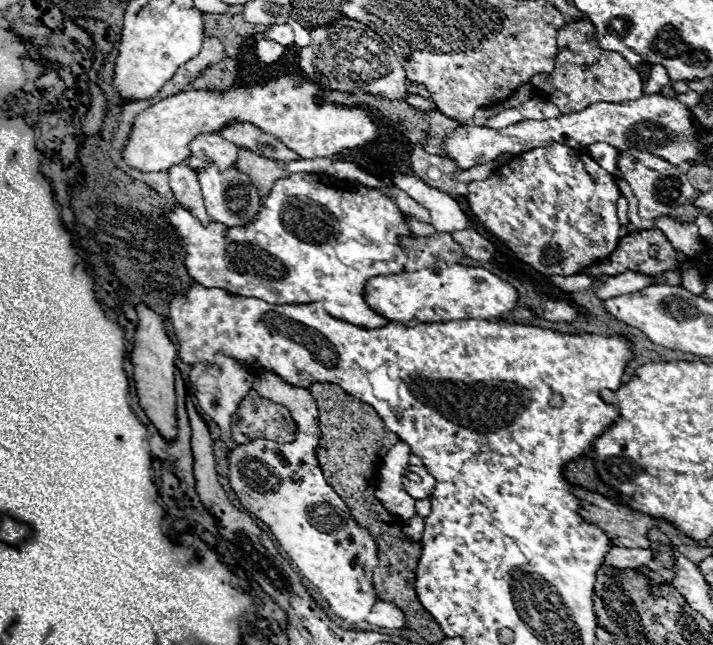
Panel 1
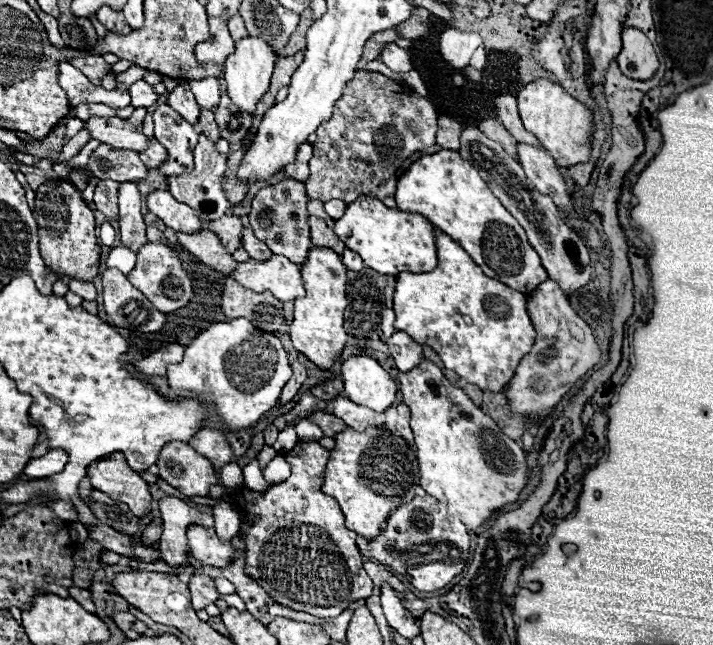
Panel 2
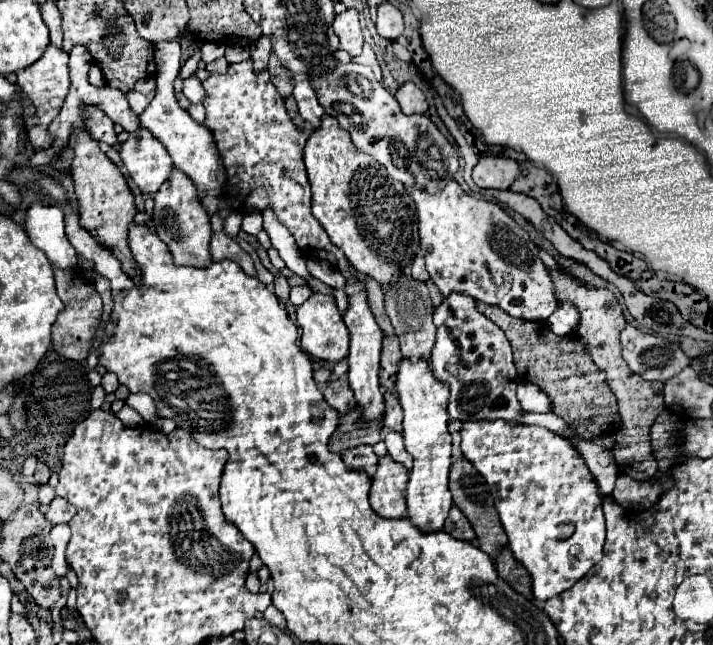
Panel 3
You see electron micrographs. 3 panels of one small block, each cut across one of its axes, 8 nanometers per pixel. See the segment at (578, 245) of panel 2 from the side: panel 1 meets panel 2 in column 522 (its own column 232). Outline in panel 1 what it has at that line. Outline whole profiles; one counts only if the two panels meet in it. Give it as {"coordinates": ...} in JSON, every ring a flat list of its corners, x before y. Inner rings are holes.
{"coordinates":[[210,164,208,168,202,168,198,174,200,180,200,188,204,194,204,204,206,204,206,212,210,216,212,222,222,222,228,228,232,226,242,226,250,220,254,220,254,216,260,210,260,196,252,184,252,180,242,174,240,170,230,170,220,174,218,168,214,168,214,164]]}

